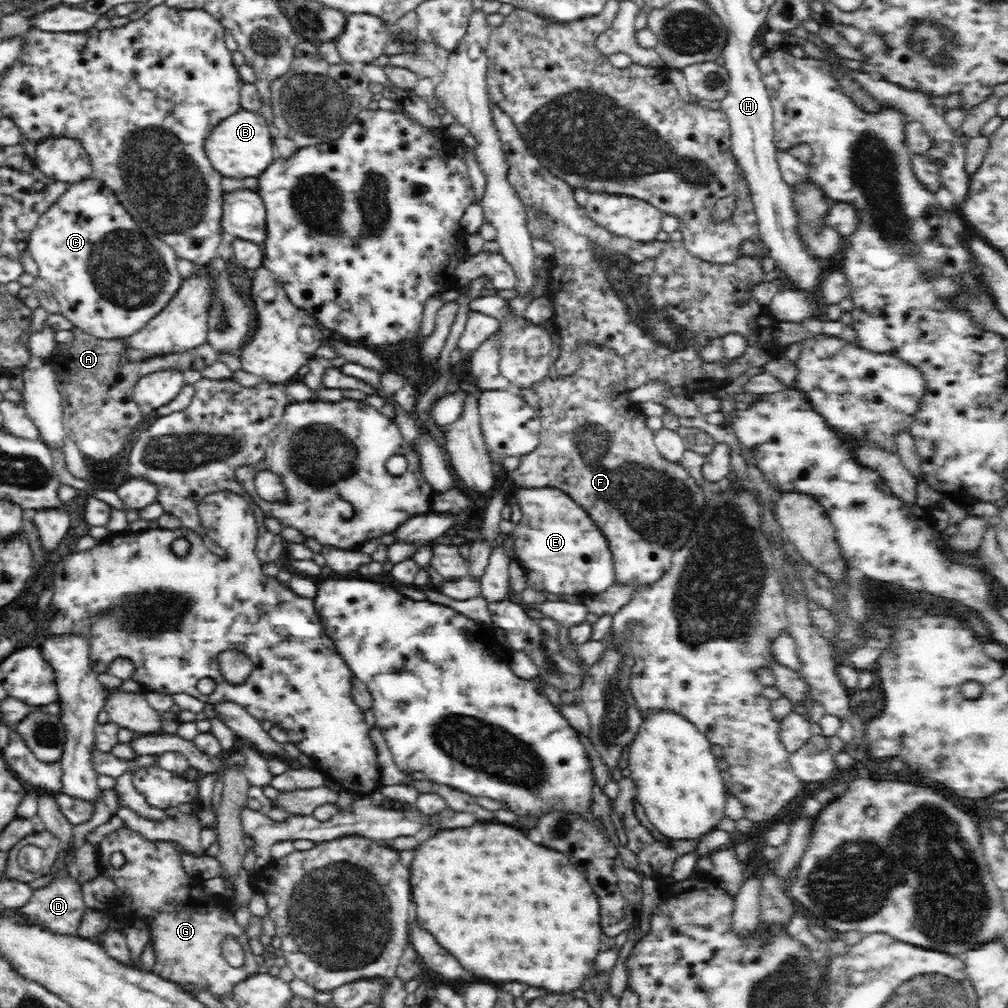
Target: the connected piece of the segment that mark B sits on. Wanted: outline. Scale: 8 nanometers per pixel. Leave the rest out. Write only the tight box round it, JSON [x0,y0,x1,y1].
[205,107,277,179]

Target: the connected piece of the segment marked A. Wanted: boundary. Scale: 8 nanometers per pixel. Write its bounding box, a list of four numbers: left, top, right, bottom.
[44,326,219,460]

